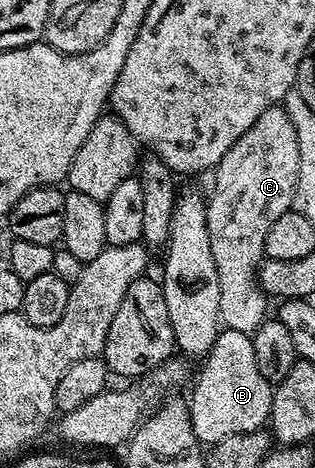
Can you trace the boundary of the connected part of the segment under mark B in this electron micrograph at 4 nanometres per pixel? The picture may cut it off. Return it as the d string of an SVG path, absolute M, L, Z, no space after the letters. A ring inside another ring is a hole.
M223 328L201 365L194 390L188 396L192 431L196 431L199 443L209 447L220 443L220 439L228 439L228 435L244 435L263 428L269 422L274 385L260 375L251 334Z

